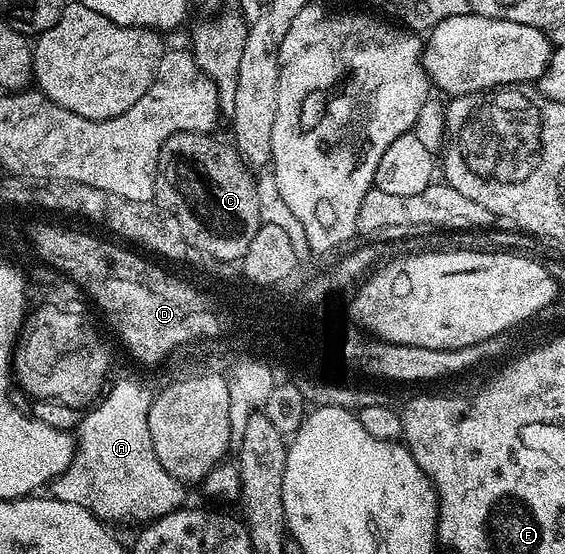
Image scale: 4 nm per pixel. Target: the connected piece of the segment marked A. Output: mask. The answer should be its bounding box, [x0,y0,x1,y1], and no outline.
[48,378,187,524]

